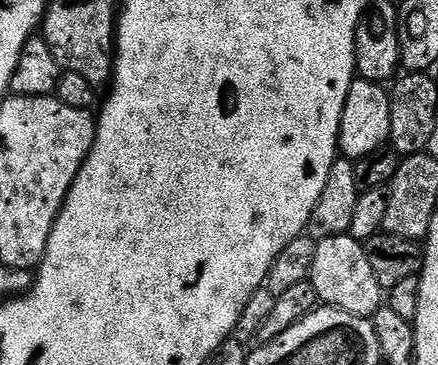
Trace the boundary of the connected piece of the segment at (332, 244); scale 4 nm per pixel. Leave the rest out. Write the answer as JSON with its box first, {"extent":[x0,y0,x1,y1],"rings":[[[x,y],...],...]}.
{"extent":[311,235,382,319],"rings":[[[339,235],[317,242],[314,253],[314,269],[311,283],[318,293],[320,303],[326,307],[337,307],[351,315],[371,319],[382,306],[382,288],[374,269],[370,269],[370,257],[366,257],[364,244],[351,235]]]}

